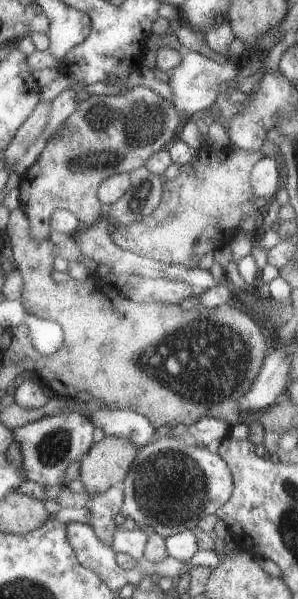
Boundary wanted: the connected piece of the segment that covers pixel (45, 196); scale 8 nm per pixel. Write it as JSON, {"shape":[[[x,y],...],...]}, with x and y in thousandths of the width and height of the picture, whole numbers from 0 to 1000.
{"shape":[[[487,144],[443,145],[409,157],[309,157],[268,169],[87,289],[101,297],[97,329],[67,344],[104,369],[104,392],[124,402],[164,397],[178,387],[171,359],[191,349],[235,352],[285,377],[309,376],[349,354],[322,327],[332,306],[369,292],[433,289],[513,255],[557,249],[601,215],[601,194],[570,170]]]}

